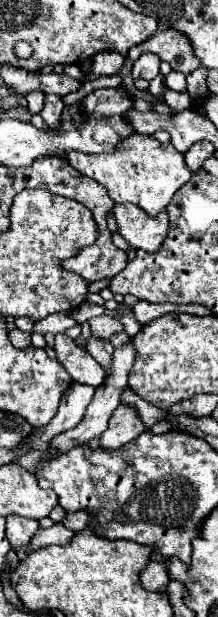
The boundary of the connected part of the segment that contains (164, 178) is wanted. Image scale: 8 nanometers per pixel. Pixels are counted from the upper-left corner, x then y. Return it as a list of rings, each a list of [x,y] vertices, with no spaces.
[[[139,133],[123,141],[115,153],[87,155],[75,151],[67,155],[67,161],[79,173],[101,183],[115,203],[133,203],[141,207],[149,217],[157,217],[161,211],[165,211],[175,191],[193,175],[185,163],[185,157],[171,143],[159,143],[155,137]]]

